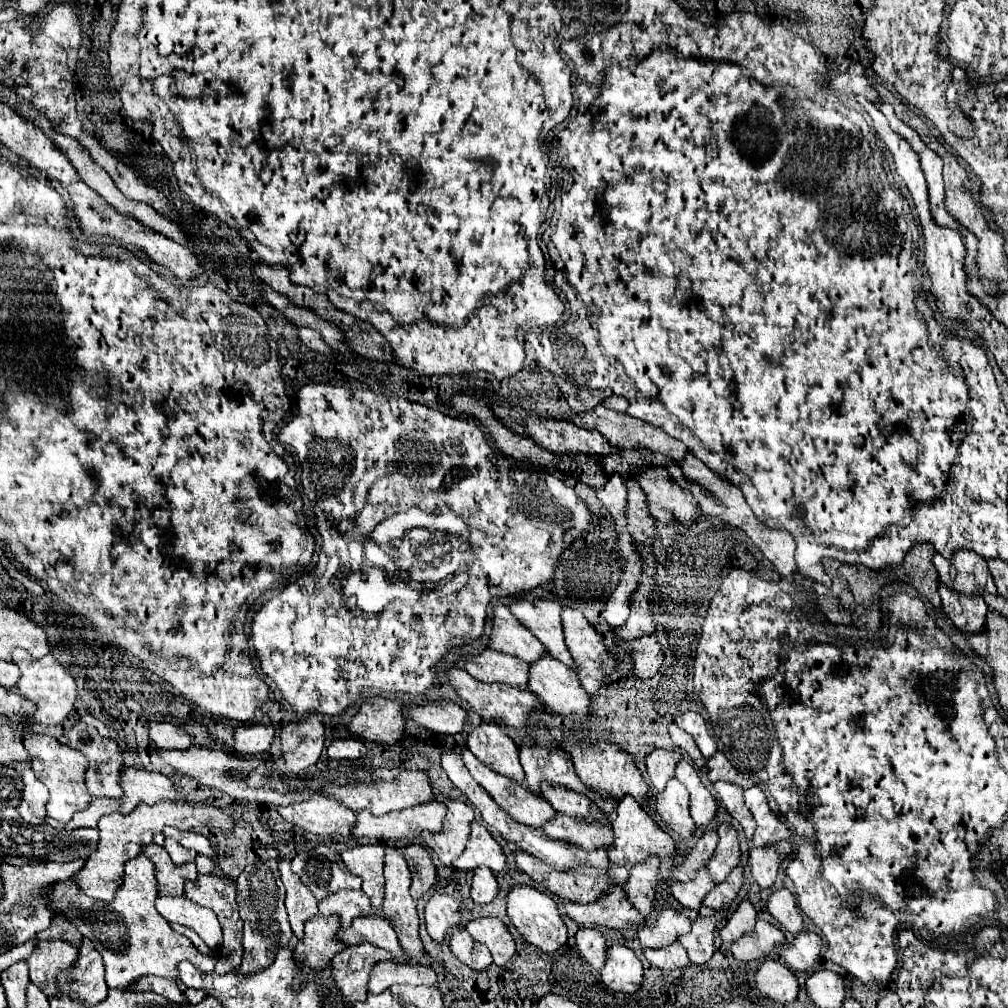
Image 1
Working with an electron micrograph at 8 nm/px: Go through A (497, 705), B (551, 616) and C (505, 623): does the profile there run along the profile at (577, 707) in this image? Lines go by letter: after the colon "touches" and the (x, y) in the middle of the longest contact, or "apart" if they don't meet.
A: touches (535, 695)
B: touches (558, 659)
C: touches (537, 658)

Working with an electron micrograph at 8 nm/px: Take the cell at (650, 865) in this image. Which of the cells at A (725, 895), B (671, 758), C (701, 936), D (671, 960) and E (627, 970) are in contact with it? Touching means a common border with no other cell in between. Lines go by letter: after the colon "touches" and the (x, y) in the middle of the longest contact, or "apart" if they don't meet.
A: apart
B: apart
C: apart
D: apart
E: apart

